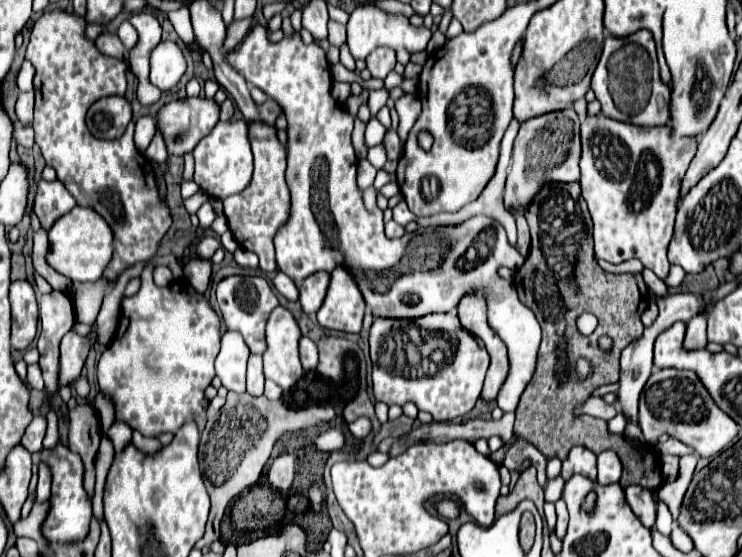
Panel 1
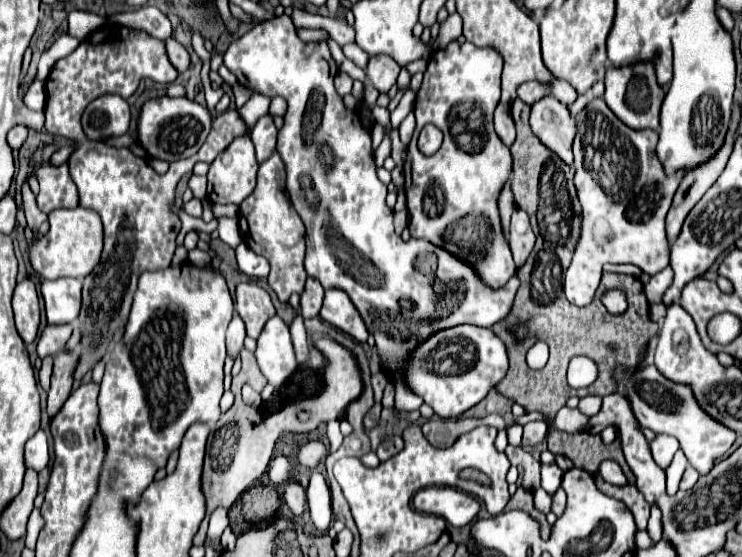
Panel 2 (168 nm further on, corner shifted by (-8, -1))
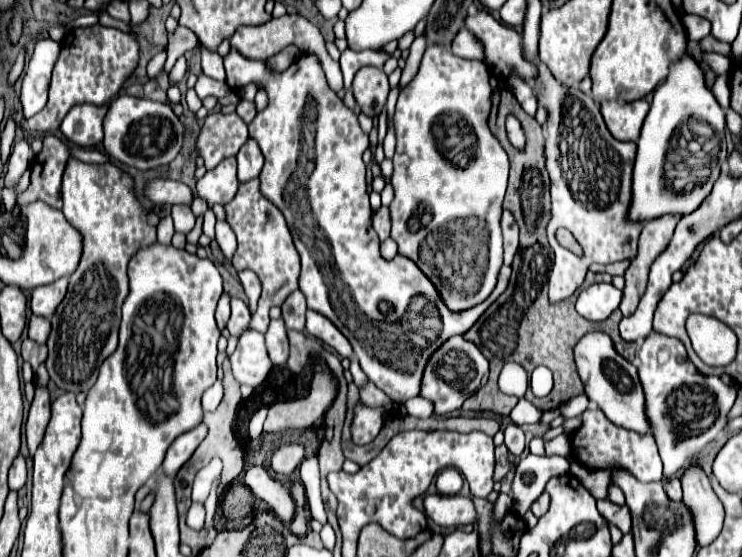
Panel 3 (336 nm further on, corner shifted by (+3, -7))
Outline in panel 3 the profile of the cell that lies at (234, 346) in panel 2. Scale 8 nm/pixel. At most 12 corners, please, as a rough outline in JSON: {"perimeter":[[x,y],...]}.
{"perimeter":[[222,293],[216,309],[218,327],[230,319],[230,295]]}

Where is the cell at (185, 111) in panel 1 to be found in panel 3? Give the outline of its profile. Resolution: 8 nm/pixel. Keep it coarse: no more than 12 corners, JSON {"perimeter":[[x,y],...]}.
{"perimeter":[[118,95],[102,143],[136,169],[168,165],[184,125],[166,103]]}

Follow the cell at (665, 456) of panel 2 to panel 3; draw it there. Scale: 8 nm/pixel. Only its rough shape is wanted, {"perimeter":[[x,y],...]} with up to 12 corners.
{"perimeter":[[586,409],[570,453],[588,469],[662,479],[652,435]]}

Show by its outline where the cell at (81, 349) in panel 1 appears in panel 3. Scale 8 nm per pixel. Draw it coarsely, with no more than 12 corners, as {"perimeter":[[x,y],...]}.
{"perimeter":[[36,389],[26,419],[30,457],[50,421],[48,389]]}

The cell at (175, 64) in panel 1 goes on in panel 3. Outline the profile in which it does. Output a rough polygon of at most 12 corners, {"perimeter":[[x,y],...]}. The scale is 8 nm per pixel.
{"perimeter":[[178,25],[168,33],[168,59],[164,71],[170,73],[184,51],[200,47],[196,33]]}

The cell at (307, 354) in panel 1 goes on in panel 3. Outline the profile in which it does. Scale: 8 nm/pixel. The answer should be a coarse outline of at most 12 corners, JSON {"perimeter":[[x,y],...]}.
{"perimeter":[[270,321],[266,349],[272,365],[288,359],[284,321]]}

